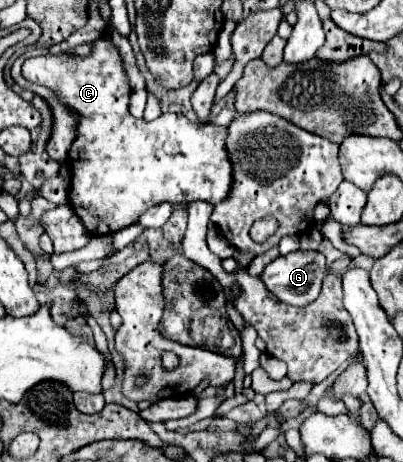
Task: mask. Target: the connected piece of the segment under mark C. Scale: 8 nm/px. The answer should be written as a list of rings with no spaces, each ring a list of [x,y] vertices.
[[[108,37],[96,39],[92,43],[92,51],[86,57],[48,53],[42,57],[30,57],[22,65],[22,77],[30,83],[52,89],[58,101],[78,117],[76,139],[66,157],[66,165],[70,167],[68,203],[90,235],[108,235],[130,227],[148,207],[160,205],[164,201],[190,203],[200,199],[216,205],[228,195],[232,185],[232,165],[228,165],[228,153],[224,153],[226,127],[212,123],[192,123],[184,115],[176,113],[162,113],[156,121],[132,117],[128,111],[132,89],[126,77],[126,69],[116,45]]]

